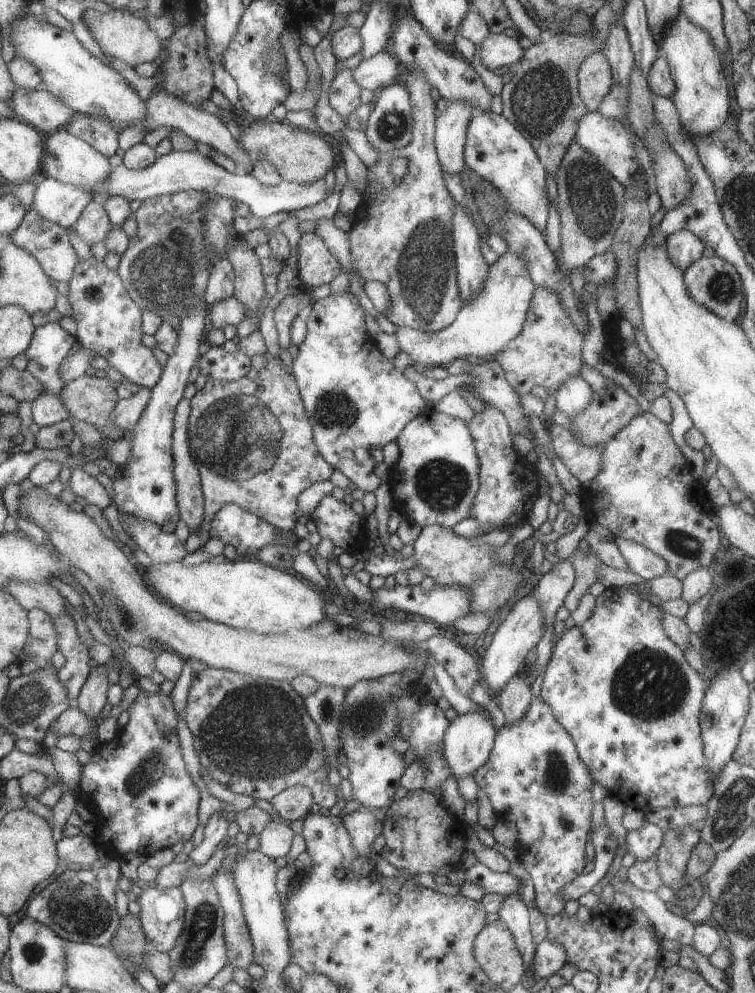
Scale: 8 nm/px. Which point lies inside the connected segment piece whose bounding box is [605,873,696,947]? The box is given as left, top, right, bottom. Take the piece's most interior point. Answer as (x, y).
(666, 924)

